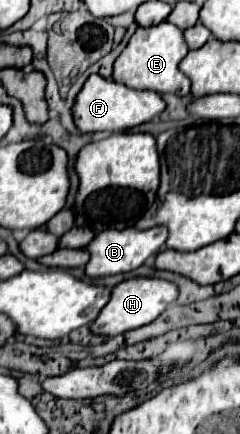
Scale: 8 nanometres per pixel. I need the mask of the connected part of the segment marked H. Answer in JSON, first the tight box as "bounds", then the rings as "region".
{"bounds":[90,277,180,337],"region":[[[156,277],[126,279],[114,287],[112,299],[104,307],[104,311],[100,311],[96,323],[92,323],[90,329],[92,329],[92,333],[114,337],[114,335],[126,333],[130,329],[144,327],[144,325],[152,323],[156,317],[160,317],[172,303],[176,303],[178,295],[180,295],[178,285],[172,281],[166,281],[166,279],[156,279]]]}

